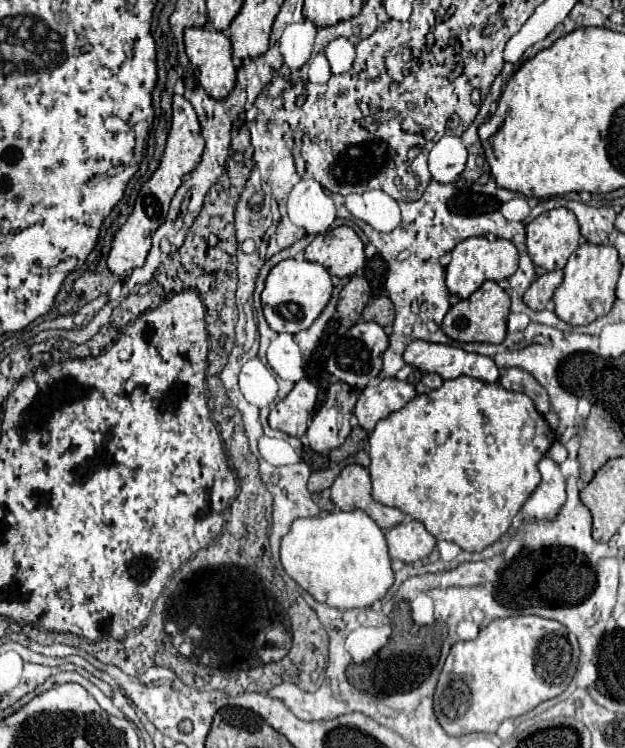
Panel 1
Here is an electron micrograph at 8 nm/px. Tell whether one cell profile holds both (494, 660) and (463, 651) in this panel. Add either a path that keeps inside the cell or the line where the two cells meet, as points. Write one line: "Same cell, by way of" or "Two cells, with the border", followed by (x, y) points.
Same cell, by way of (478, 666)

